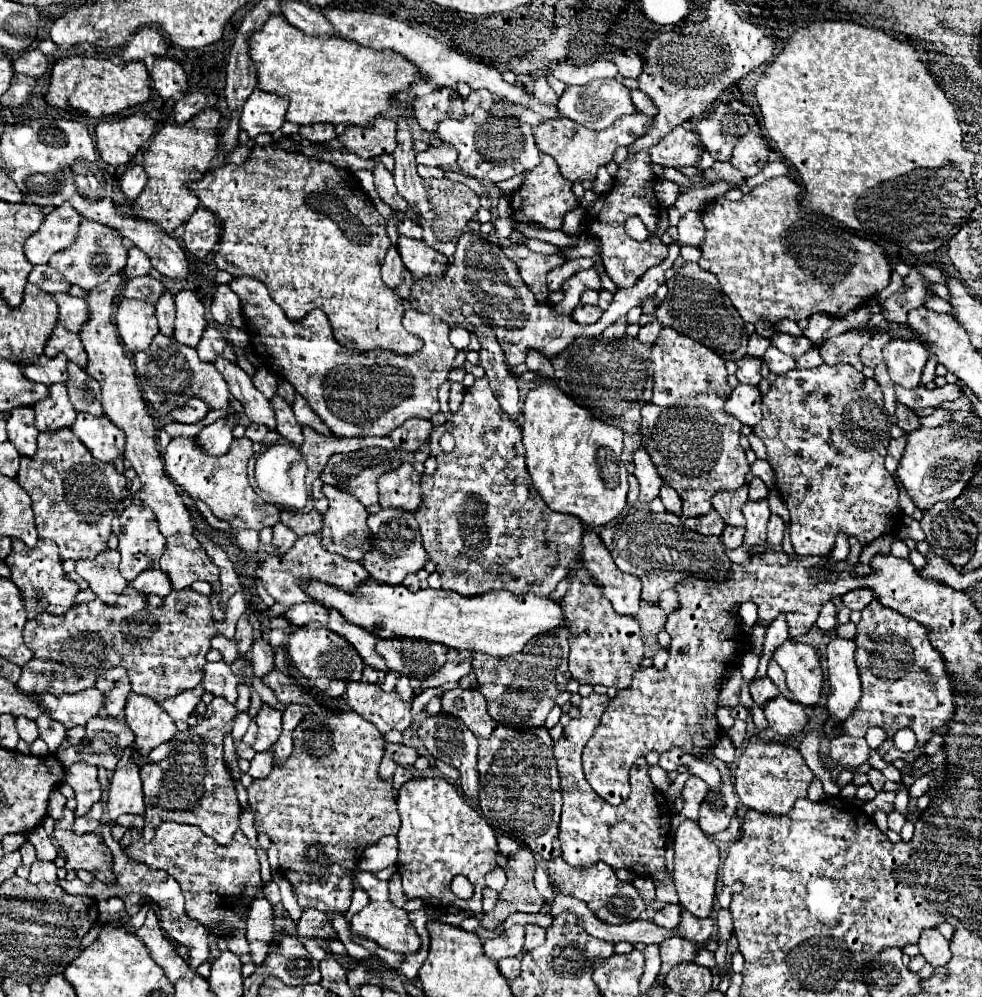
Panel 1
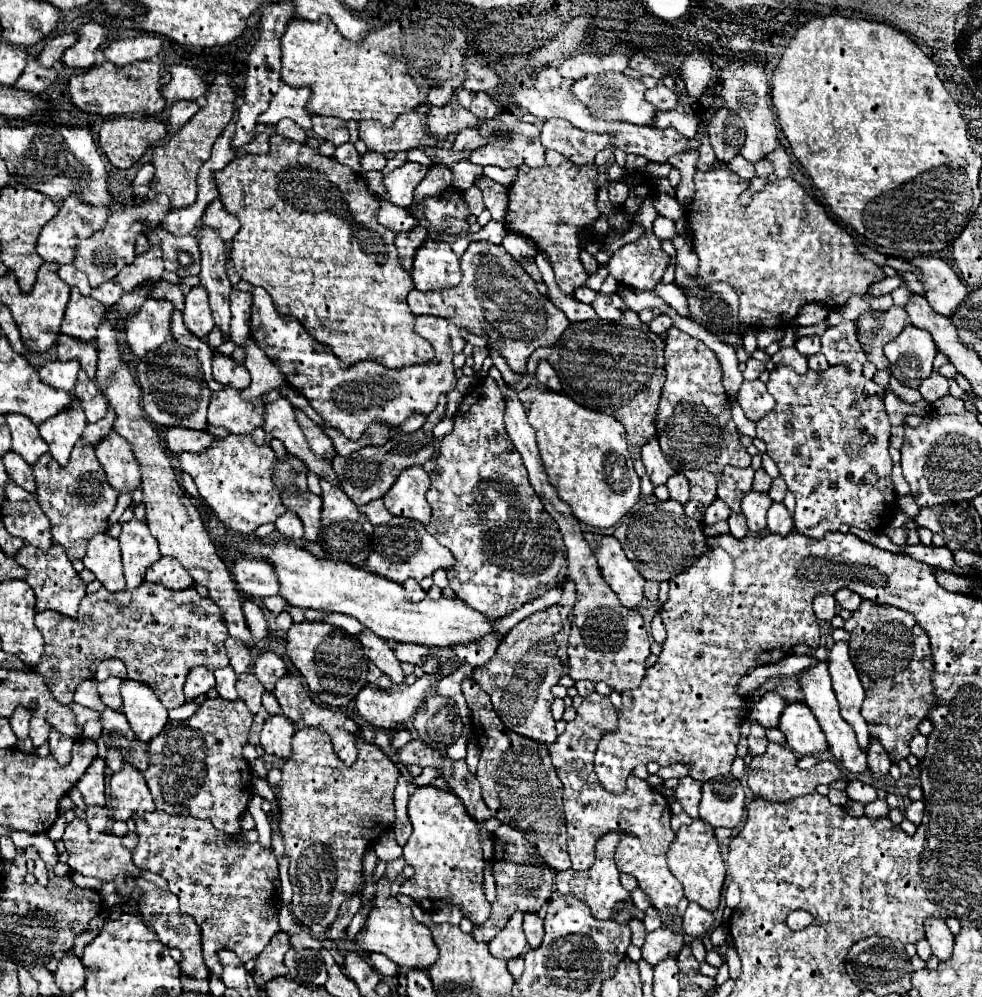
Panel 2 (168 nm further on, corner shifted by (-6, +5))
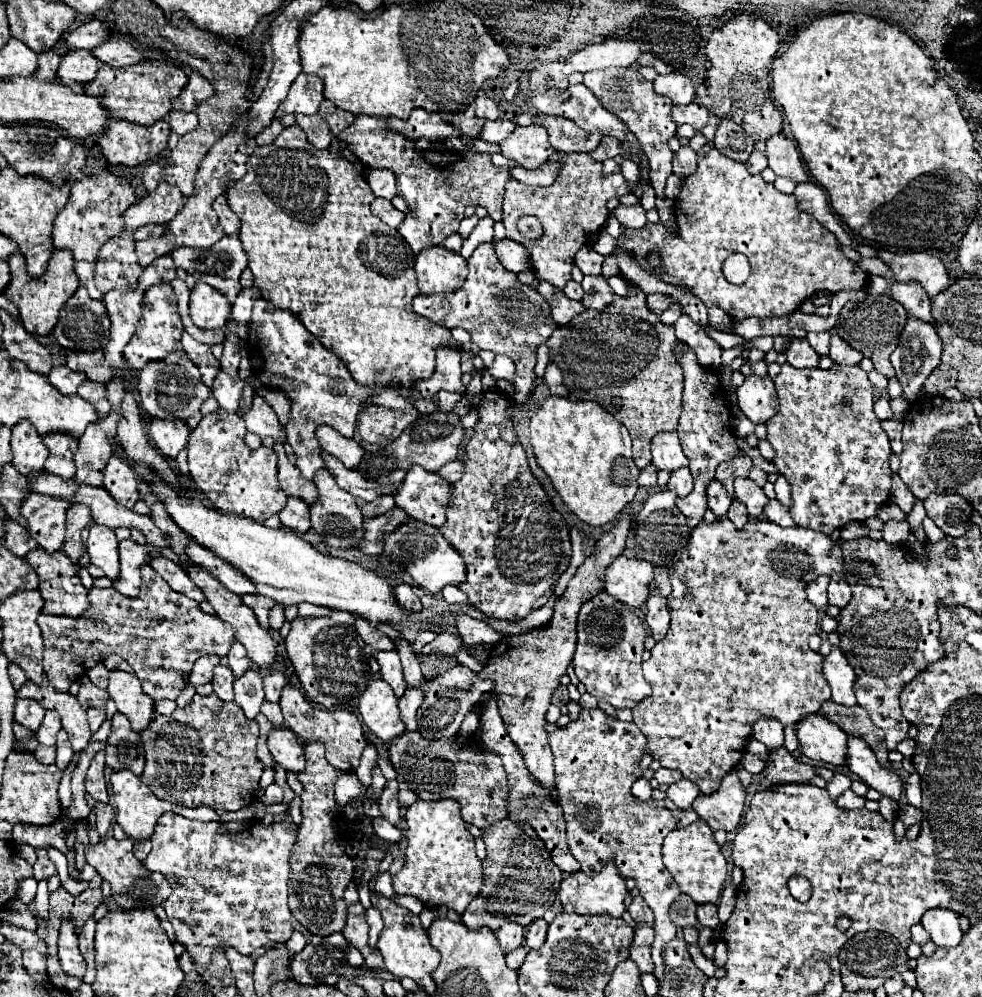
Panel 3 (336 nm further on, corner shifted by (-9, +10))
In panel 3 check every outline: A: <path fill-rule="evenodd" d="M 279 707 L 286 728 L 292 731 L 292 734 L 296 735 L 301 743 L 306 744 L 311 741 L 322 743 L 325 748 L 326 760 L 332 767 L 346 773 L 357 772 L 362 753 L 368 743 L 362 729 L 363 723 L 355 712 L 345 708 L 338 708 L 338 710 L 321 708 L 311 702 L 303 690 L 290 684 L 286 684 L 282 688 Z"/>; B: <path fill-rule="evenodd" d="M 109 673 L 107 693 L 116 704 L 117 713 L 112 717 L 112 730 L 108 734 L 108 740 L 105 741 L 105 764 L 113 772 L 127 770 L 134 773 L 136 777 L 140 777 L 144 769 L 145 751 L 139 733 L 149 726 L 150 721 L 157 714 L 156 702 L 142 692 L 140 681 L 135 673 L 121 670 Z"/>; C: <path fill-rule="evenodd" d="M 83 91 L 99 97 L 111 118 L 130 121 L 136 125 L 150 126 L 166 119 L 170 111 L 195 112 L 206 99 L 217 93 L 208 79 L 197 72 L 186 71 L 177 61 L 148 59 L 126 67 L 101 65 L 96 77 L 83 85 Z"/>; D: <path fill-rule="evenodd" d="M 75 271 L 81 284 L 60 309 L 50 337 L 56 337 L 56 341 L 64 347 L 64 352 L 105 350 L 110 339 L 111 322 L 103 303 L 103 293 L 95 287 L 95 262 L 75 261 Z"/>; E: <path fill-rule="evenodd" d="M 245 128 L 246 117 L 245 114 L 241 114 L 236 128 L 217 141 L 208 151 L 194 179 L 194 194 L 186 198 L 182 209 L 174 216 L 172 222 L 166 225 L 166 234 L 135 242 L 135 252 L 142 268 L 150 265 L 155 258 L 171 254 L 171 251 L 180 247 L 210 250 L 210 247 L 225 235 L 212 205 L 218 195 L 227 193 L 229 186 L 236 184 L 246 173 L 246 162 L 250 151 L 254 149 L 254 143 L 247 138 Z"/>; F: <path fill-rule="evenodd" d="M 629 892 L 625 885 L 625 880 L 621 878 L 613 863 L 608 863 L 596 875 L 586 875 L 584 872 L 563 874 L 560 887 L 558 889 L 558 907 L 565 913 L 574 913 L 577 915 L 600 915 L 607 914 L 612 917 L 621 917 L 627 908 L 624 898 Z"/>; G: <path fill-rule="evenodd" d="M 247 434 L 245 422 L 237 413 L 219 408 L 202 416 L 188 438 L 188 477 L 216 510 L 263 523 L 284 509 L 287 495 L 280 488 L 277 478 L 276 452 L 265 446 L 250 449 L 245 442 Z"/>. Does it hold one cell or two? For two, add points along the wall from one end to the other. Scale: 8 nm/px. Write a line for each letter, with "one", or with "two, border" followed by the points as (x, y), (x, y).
A: one
B: two, border (117, 713), (120, 712), (138, 734)
C: two, border (188, 71), (186, 84), (172, 100), (173, 109)
D: two, border (80, 284), (85, 287), (87, 293), (92, 298), (102, 300)
E: one
F: one
G: one

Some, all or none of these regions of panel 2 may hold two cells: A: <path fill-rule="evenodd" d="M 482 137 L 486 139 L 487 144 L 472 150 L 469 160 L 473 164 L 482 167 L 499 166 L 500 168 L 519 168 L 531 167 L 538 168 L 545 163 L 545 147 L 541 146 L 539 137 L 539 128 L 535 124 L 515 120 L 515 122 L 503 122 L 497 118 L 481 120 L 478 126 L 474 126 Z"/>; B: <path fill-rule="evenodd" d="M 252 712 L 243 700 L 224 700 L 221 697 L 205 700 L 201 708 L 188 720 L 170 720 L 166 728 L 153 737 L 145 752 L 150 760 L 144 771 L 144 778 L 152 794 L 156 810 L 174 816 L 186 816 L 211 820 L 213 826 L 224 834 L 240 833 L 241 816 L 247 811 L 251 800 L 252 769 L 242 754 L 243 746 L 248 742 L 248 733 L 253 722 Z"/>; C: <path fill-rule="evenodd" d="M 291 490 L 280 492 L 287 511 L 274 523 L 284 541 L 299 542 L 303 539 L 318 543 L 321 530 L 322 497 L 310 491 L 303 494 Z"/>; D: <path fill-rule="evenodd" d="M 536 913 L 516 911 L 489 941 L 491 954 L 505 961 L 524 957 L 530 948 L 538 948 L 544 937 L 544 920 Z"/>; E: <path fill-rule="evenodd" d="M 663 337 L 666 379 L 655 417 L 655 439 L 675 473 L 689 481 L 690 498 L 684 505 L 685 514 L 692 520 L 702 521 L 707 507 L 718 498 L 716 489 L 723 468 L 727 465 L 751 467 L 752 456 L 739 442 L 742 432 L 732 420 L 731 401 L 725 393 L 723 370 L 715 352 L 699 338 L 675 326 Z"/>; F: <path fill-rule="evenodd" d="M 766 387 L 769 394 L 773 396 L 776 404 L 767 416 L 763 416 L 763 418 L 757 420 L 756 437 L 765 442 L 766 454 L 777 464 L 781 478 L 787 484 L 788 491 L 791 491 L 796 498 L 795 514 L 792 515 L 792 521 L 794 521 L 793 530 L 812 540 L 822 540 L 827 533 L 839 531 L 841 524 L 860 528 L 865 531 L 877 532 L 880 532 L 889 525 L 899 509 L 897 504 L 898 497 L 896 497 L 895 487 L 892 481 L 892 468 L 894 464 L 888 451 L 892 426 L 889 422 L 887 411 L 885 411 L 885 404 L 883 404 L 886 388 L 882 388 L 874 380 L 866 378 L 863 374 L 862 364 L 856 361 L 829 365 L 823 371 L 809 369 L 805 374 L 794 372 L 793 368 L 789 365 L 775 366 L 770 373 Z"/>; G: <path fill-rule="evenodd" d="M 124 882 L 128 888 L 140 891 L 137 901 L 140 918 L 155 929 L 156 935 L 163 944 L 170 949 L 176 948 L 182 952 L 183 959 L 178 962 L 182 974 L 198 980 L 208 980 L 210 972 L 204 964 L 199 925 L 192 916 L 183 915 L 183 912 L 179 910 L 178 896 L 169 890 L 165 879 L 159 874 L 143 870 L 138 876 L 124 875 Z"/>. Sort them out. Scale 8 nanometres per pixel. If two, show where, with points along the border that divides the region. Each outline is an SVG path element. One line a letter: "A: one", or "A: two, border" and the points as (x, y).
A: one
B: one
C: two, border (287, 510), (292, 511), (300, 520), (303, 526), (303, 539)
D: two, border (524, 913), (521, 924), (526, 942), (530, 947)
E: one
F: one
G: one

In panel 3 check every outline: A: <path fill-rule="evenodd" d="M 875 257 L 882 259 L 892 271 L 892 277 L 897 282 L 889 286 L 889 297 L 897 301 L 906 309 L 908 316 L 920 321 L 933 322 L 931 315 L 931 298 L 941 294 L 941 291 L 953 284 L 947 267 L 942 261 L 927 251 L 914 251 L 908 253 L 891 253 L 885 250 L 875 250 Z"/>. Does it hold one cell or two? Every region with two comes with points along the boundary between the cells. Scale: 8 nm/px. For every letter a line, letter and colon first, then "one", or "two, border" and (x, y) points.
A: two, border (897, 282), (915, 281), (930, 298)

